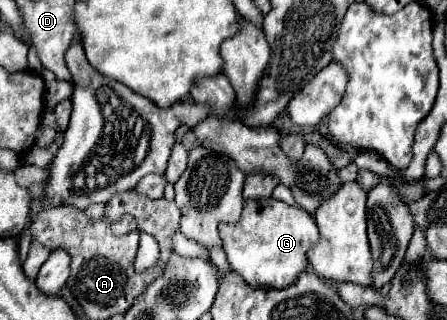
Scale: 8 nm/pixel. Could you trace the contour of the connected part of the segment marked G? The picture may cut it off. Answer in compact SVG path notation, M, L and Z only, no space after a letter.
M273 197L245 201L243 213L235 225L221 225L223 249L235 273L239 273L251 287L291 287L301 273L309 269L307 253L319 241L315 217L305 209L291 207Z

